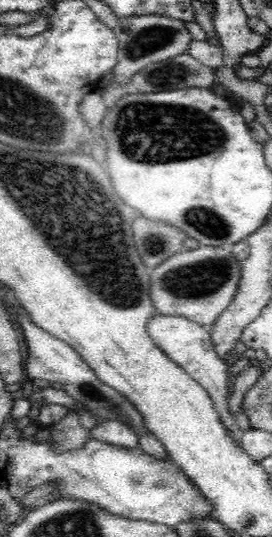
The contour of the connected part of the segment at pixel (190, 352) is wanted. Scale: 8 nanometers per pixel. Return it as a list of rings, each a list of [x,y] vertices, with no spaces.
[[[157,312],[147,323],[148,335],[153,344],[159,347],[172,361],[175,361],[194,381],[197,381],[213,401],[214,410],[220,416],[222,426],[228,430],[230,438],[241,444],[243,432],[236,425],[235,417],[231,415],[228,407],[228,372],[224,360],[218,357],[209,334],[209,328],[190,321],[185,317],[160,315]]]

